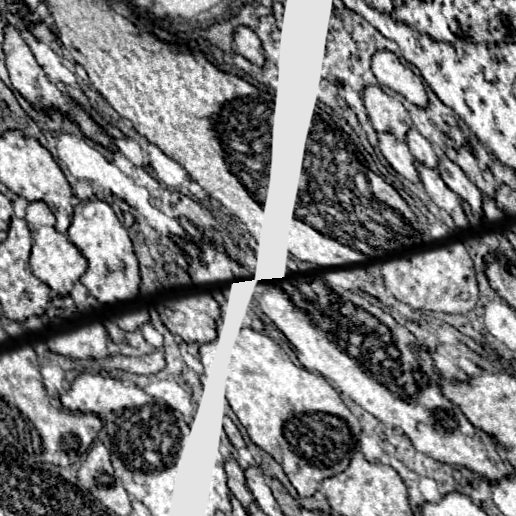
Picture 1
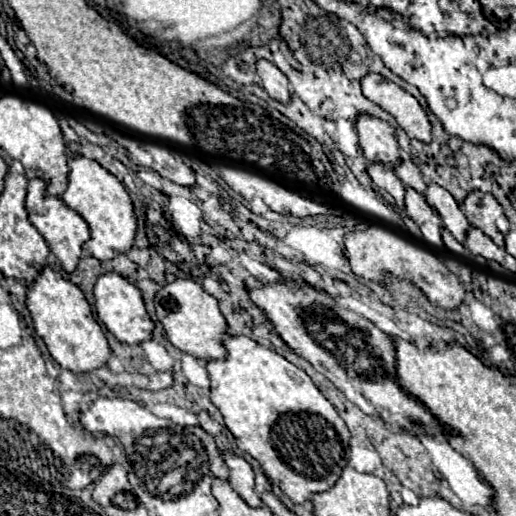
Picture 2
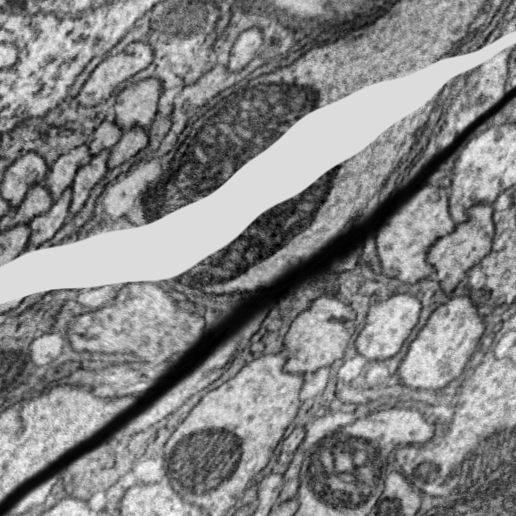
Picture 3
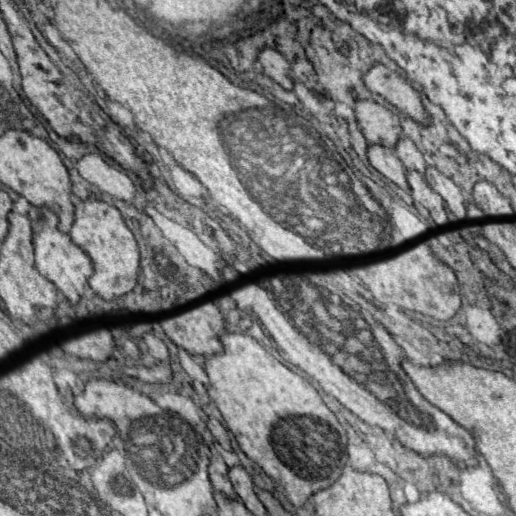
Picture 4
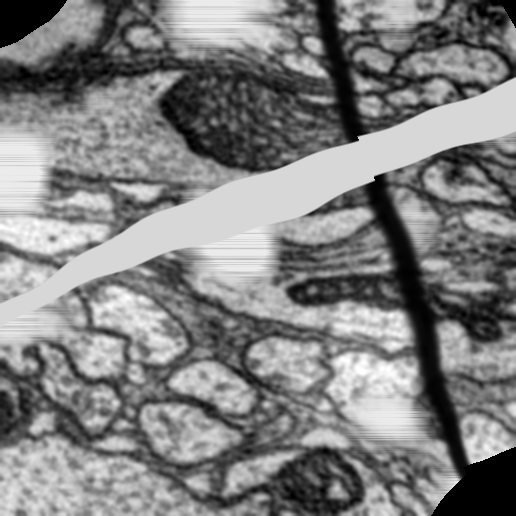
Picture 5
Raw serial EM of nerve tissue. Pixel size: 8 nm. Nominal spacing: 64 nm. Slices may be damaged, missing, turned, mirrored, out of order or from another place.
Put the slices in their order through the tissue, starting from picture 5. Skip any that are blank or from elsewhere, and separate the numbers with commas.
5, 1, 4, 3, 2

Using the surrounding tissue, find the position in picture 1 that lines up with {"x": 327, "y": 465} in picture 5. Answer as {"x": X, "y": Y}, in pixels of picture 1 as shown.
{"x": 161, "y": 420}

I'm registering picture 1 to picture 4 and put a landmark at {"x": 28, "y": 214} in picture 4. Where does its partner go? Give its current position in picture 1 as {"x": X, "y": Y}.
{"x": 24, "y": 216}

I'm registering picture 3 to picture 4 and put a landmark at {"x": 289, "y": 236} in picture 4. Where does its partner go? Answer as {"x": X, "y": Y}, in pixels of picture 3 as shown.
{"x": 263, "y": 263}

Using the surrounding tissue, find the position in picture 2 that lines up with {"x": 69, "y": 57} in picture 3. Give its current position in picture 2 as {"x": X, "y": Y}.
{"x": 438, "y": 82}

